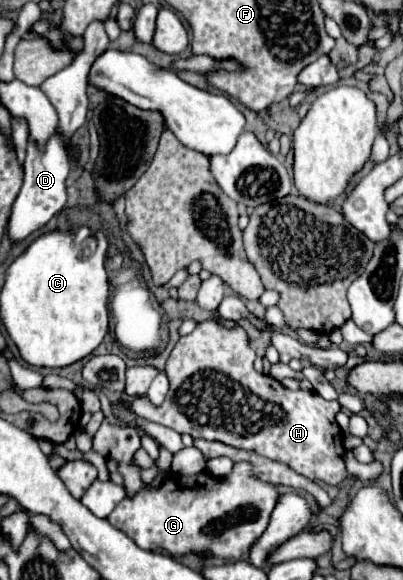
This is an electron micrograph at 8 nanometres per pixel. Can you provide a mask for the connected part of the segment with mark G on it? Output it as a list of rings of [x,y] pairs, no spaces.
[[[248,462],[234,464],[232,472],[226,478],[214,478],[210,474],[194,474],[194,476],[174,476],[178,486],[170,486],[170,476],[156,488],[140,488],[136,496],[126,496],[114,512],[108,516],[108,522],[130,536],[142,550],[156,550],[158,546],[168,550],[172,556],[196,554],[202,550],[210,550],[216,558],[238,560],[246,554],[252,544],[262,536],[264,528],[268,526],[272,508],[280,498],[278,488],[272,482],[260,480]]]

